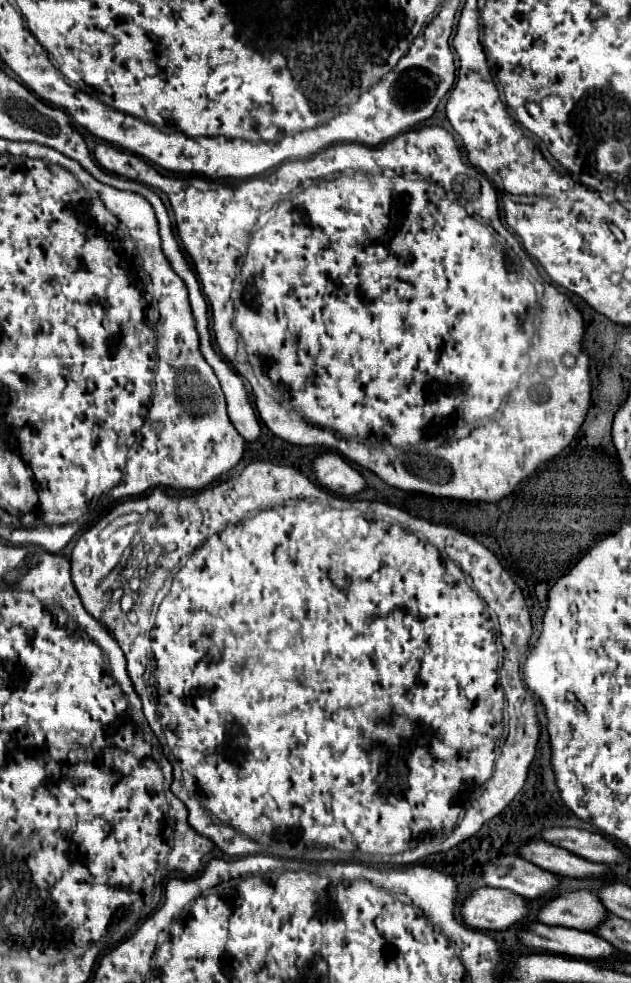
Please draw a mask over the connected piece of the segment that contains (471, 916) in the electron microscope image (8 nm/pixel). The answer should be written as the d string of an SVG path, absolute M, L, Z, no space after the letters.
M480 887L472 891L460 907L466 925L484 931L504 931L524 921L528 915L526 899L506 889Z

